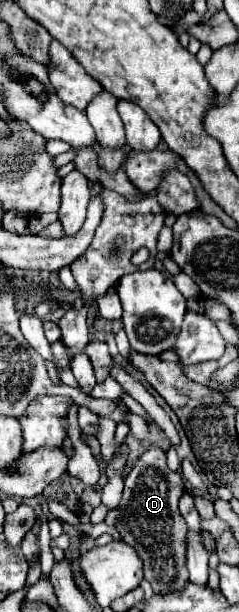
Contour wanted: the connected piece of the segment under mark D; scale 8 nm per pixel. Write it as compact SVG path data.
M150 447L124 477L124 491L120 507L108 511L104 523L118 529L122 541L132 545L144 561L144 577L150 581L154 593L168 595L184 591L188 583L186 569L186 523L178 511L178 499L186 491L180 473L166 467L166 453Z

